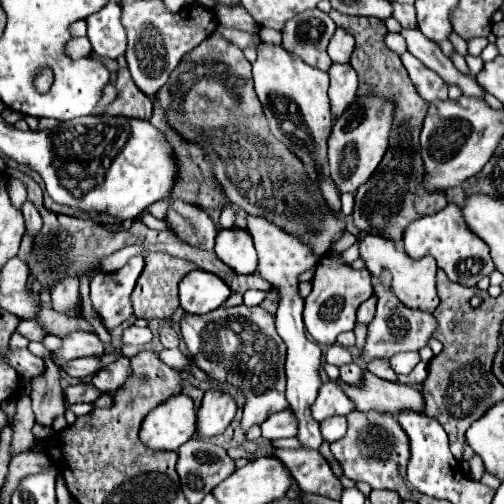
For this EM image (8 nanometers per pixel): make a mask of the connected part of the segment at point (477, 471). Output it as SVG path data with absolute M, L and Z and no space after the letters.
M475 454L475 456L471 456L471 458L467 460L467 464L469 464L469 474L471 474L471 478L473 478L473 480L481 480L481 476L483 476L483 472L485 472L483 460Z

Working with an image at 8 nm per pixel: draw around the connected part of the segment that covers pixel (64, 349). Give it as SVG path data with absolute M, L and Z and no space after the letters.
M73 332L63 338L61 350L55 354L59 364L65 364L73 358L85 358L85 356L105 356L105 344L99 340L97 334L87 332Z

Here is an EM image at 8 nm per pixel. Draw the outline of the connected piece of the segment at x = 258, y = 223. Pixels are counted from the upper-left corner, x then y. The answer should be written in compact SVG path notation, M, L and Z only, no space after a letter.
M247 216L247 228L251 232L251 236L255 238L255 250L259 254L259 274L277 290L279 294L279 310L277 310L277 332L283 338L283 342L287 344L287 400L289 400L289 408L293 410L293 414L299 420L299 434L297 438L301 440L301 444L309 450L319 450L323 436L319 432L319 422L315 422L311 418L311 410L309 406L315 402L319 386L321 386L321 376L319 376L319 368L321 368L321 348L311 342L305 334L305 324L303 324L303 298L299 294L299 274L305 268L313 268L317 264L319 258L315 258L311 254L311 250L297 238L287 236L283 230L275 228L275 224L271 224L269 220L263 220L259 216Z

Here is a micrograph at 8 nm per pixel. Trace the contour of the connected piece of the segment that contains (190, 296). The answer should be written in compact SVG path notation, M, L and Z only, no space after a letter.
M193 270L179 282L179 300L181 308L189 314L207 314L219 308L231 290L227 284L205 270Z

